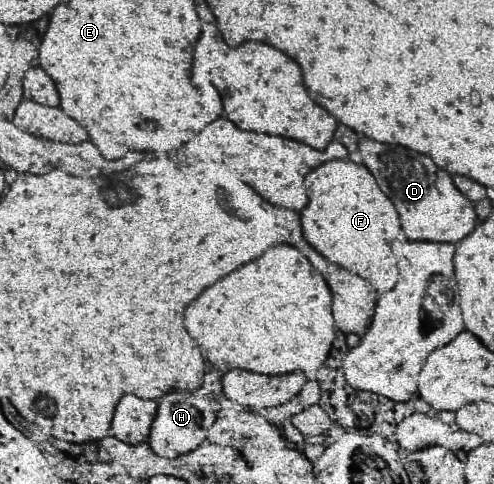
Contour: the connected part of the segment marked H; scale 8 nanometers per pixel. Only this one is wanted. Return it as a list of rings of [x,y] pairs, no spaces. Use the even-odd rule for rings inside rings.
[[[182,390],[166,392],[158,400],[156,418],[154,418],[148,442],[150,442],[152,450],[162,458],[182,456],[206,440],[206,432],[208,432],[206,426],[210,428],[214,422],[216,422],[216,416],[214,416],[208,400],[204,400],[196,394],[190,394],[190,392],[182,392]]]

